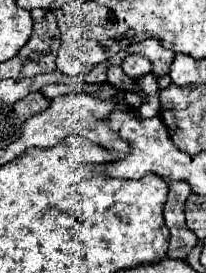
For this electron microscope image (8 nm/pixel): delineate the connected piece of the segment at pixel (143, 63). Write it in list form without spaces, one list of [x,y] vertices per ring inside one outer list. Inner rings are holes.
[[[127,54],[127,56],[123,58],[123,66],[121,66],[121,68],[125,70],[127,76],[137,78],[137,76],[143,76],[143,74],[151,72],[151,62],[149,62],[147,58],[143,58],[143,56]]]

